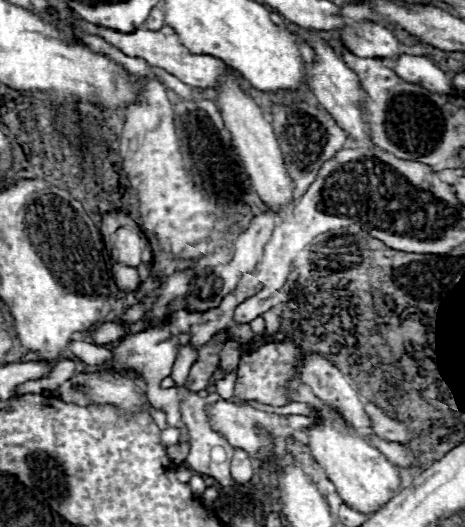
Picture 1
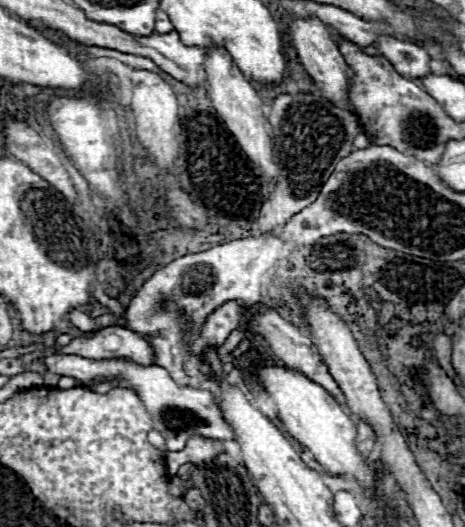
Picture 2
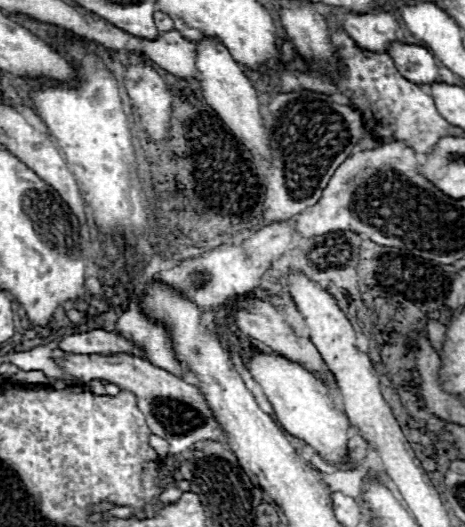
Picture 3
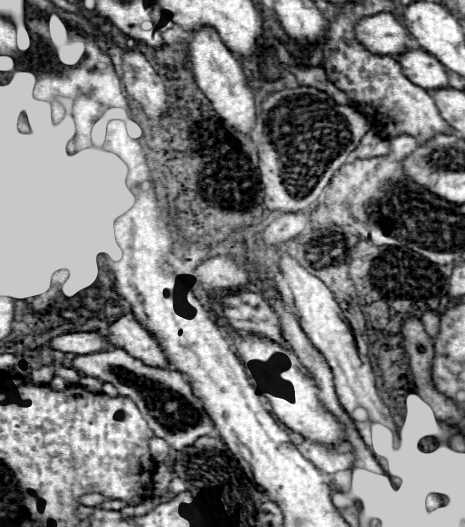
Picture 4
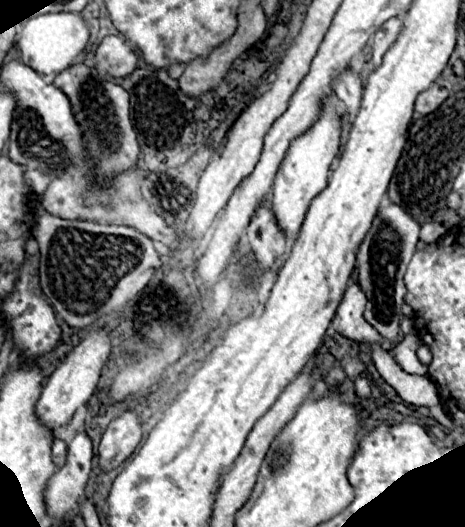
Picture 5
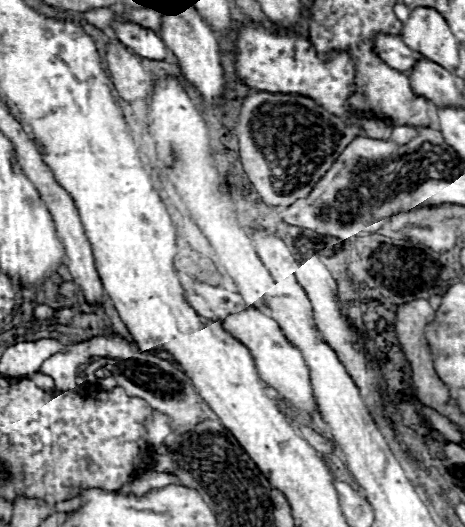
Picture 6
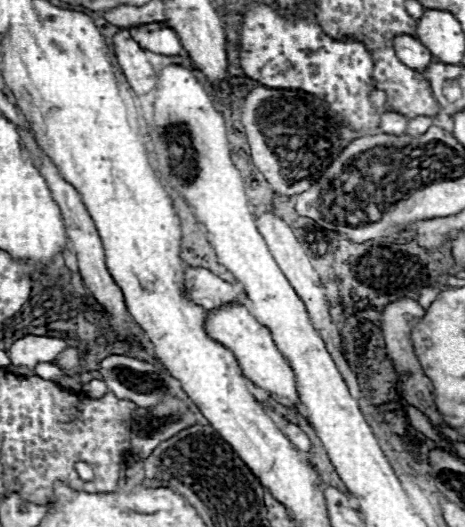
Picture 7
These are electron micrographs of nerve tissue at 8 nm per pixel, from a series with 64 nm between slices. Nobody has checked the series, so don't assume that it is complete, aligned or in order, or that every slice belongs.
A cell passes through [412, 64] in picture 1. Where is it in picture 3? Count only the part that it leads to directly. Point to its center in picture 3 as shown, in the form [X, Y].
[454, 103]

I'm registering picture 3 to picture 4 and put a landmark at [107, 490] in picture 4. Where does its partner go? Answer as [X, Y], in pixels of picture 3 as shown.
[107, 490]

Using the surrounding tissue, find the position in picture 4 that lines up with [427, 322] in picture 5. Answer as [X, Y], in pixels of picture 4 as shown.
[82, 400]

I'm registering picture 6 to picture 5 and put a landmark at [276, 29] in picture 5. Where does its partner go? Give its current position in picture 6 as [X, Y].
[420, 416]

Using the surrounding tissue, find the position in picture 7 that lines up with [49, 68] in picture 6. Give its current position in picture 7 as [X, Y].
[58, 63]

